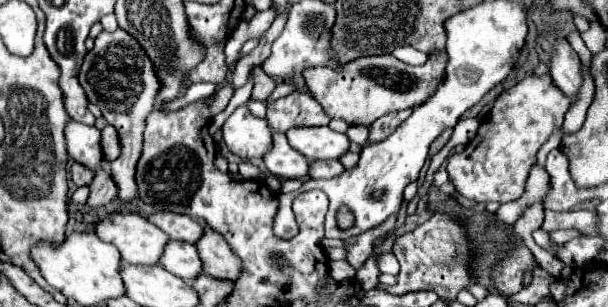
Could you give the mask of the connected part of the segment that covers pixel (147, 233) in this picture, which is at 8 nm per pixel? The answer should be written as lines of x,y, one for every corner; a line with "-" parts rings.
112,212
96,226
98,238
114,244
126,264
158,266
170,238
140,214

